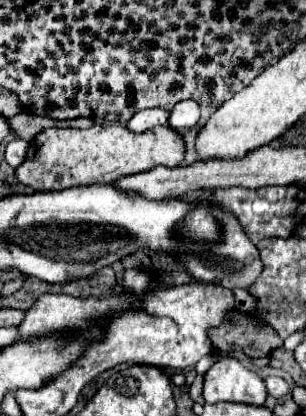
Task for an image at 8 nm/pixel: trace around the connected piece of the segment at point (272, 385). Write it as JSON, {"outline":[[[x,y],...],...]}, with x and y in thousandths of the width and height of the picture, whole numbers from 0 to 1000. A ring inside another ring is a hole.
{"outline":[[[873,906],[866,911],[866,925],[873,925],[873,945],[918,959],[918,954],[938,954],[944,950],[944,925],[931,921],[925,906]]]}

